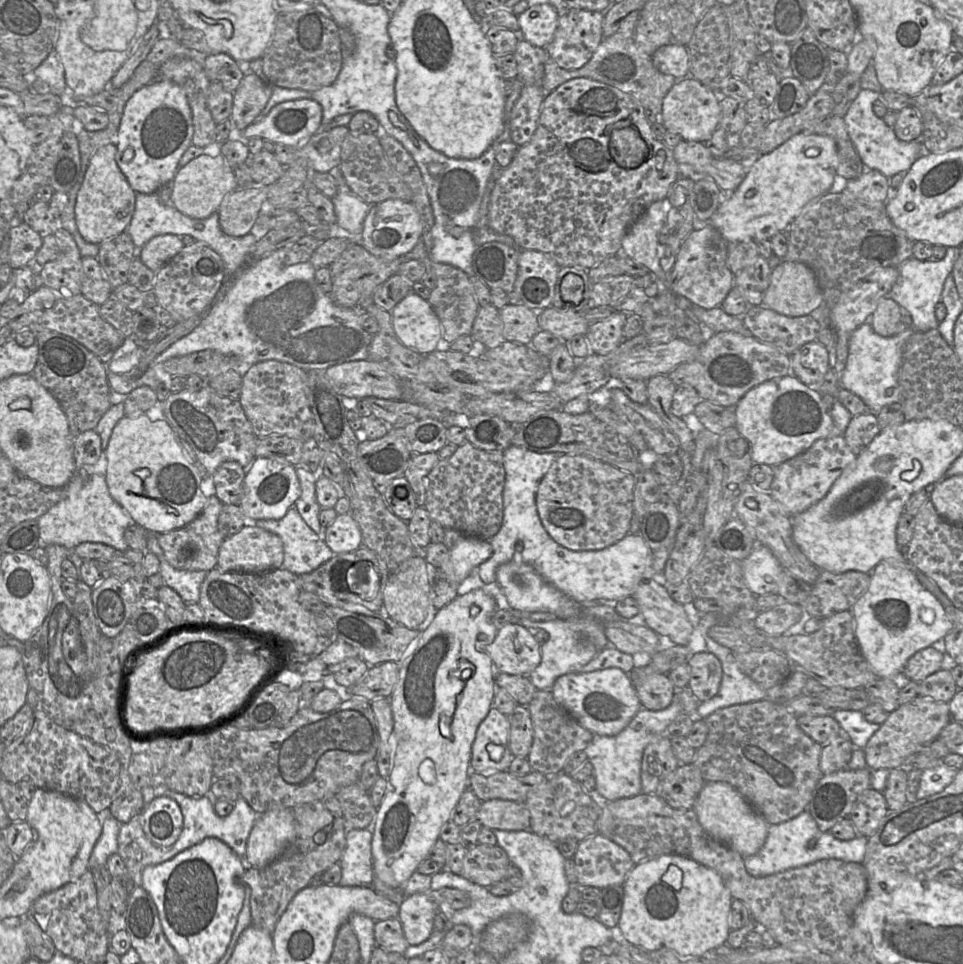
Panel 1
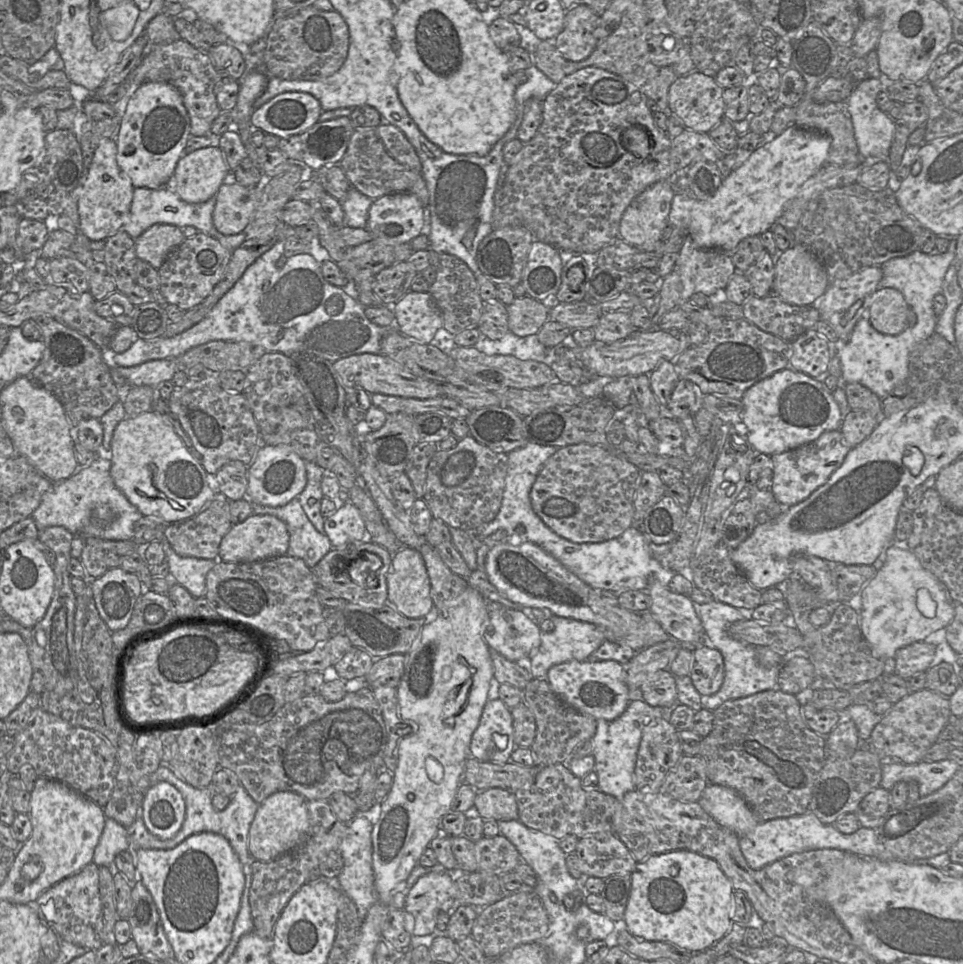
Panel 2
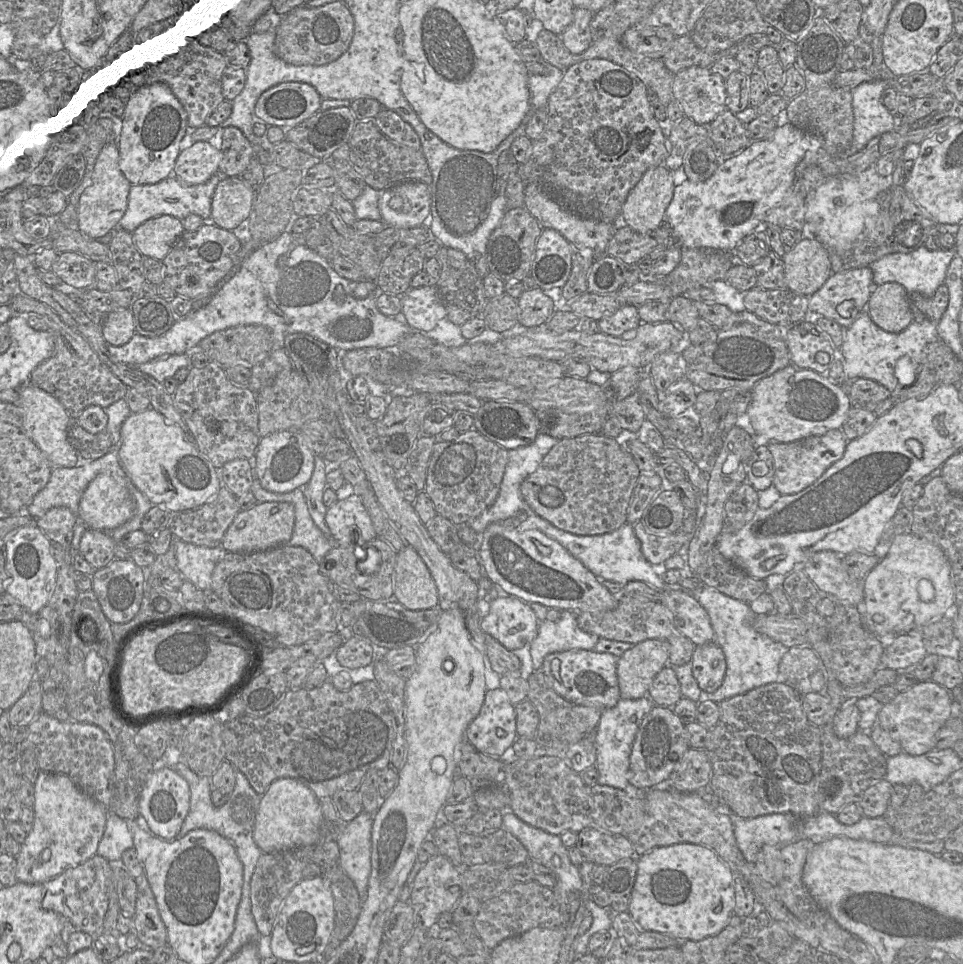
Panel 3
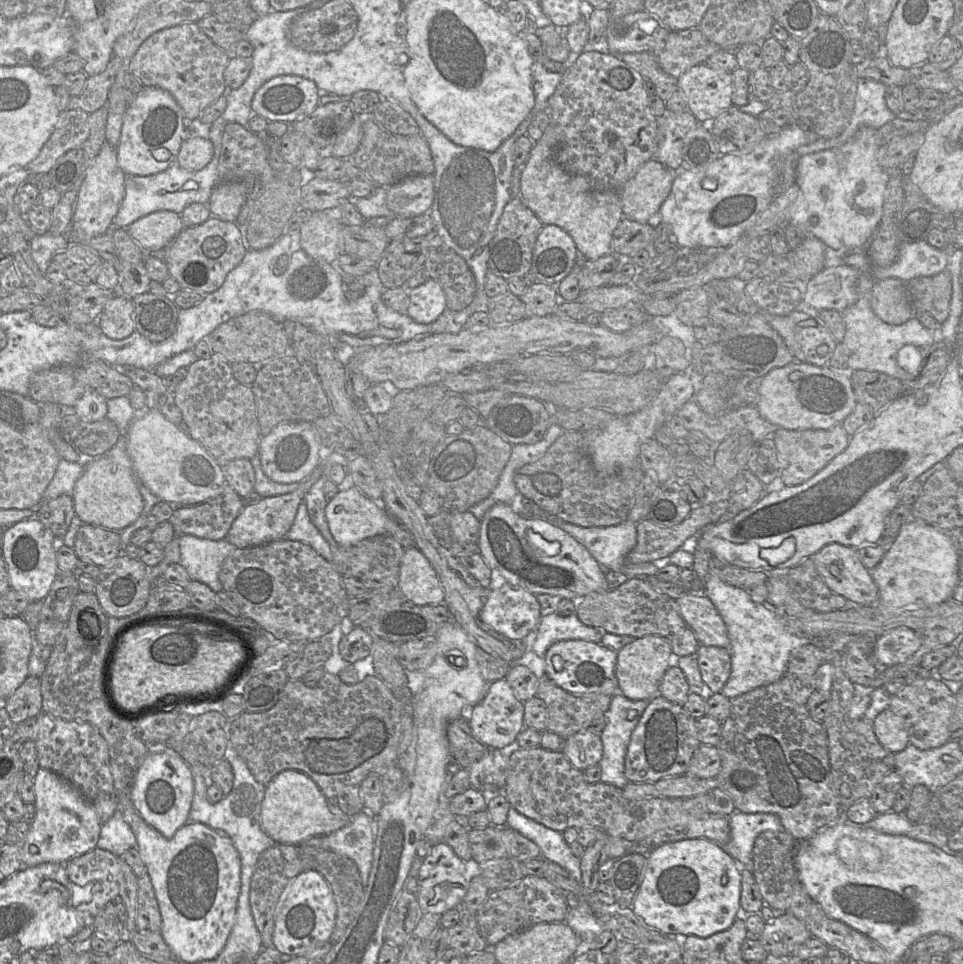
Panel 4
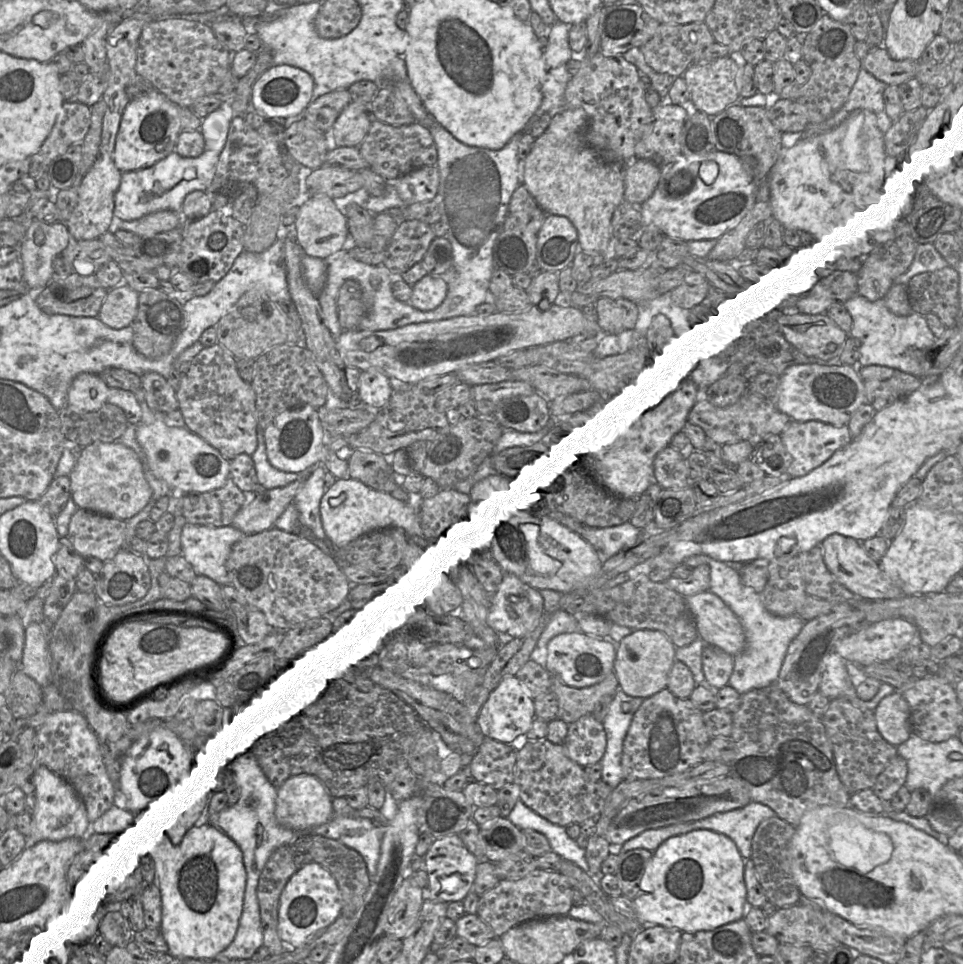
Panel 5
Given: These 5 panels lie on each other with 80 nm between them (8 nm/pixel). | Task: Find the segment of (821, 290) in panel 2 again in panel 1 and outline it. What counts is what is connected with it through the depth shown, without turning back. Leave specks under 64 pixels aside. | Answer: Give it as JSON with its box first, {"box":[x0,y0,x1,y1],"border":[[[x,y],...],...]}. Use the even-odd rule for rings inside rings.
{"box":[762,260,823,317],"border":[[[782,260],[773,270],[770,284],[762,300],[764,307],[789,317],[810,315],[823,303],[814,271],[801,262]]]}

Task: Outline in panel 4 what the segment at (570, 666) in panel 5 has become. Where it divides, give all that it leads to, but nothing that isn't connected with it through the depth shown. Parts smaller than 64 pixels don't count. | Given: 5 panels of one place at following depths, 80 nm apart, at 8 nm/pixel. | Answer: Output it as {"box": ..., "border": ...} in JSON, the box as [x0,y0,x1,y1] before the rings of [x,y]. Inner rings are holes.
{"box":[545,640,617,696],"border":[[[563,640],[552,644],[545,653],[545,674],[556,685],[574,693],[599,693],[608,696],[616,694],[617,651],[585,640]]]}

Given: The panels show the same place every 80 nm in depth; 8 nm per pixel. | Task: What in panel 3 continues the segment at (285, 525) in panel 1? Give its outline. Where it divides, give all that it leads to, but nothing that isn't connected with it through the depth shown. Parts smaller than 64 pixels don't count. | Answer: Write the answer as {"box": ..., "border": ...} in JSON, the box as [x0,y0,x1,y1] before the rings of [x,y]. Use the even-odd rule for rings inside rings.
{"box":[251,477,333,562],"border":[[[256,477],[251,492],[258,503],[289,502],[294,506],[294,527],[288,544],[305,548],[317,562],[320,562],[333,547],[333,542],[313,522],[304,499],[303,487],[283,493],[271,492],[264,489]]]}

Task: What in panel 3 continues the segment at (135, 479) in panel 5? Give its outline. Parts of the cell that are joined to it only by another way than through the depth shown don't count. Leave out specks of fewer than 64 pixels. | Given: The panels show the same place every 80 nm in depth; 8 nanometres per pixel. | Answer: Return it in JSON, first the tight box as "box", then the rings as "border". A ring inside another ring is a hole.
{"box":[78,472,135,532],"border":[[[103,472],[84,490],[78,518],[87,528],[110,532],[127,522],[135,509],[135,502],[126,485]]]}

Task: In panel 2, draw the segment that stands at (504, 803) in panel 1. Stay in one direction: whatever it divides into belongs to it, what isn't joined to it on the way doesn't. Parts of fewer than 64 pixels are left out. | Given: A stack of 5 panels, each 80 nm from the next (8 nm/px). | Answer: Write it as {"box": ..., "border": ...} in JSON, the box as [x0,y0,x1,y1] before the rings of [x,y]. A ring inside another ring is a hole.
{"box":[473,788,519,822],"border":[[[502,788],[477,792],[473,812],[482,819],[494,819],[498,822],[519,818],[514,793]]]}

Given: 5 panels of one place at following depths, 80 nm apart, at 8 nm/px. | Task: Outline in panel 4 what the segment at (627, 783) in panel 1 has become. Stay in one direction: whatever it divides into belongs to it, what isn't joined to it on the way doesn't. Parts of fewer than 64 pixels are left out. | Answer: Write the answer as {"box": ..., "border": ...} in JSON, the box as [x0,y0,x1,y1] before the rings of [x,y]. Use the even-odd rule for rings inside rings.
{"box":[599,691,651,789],"border":[[[620,691],[611,697],[606,714],[606,723],[600,737],[603,755],[599,762],[601,768],[600,781],[622,789],[628,780],[625,777],[625,756],[631,734],[639,718],[651,699],[633,700]],[[629,709],[637,711],[637,716],[629,718]]]}

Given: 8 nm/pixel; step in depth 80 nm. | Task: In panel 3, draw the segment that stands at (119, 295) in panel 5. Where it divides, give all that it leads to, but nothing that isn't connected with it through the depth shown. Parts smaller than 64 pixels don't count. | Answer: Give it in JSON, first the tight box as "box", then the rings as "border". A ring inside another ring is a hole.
{"box":[101,308,135,346],"border":[[[119,308],[106,314],[101,319],[101,329],[107,344],[122,346],[135,333],[133,313],[130,308]]]}

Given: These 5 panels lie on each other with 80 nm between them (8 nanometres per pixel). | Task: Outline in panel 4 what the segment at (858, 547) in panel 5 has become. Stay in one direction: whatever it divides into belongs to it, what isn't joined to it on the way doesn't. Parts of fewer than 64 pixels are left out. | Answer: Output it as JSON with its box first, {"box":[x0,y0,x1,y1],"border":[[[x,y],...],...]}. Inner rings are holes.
{"box":[812,543,879,605],"border":[[[838,543],[827,544],[812,556],[825,584],[852,605],[868,605],[879,600],[871,571],[860,562],[857,549]]]}

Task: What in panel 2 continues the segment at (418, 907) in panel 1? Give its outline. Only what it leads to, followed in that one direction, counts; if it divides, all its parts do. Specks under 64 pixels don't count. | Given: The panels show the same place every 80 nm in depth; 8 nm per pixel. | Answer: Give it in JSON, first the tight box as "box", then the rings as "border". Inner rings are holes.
{"box":[404,871,457,936],"border":[[[431,871],[420,877],[409,890],[404,905],[404,910],[414,918],[412,936],[431,935],[436,929],[438,914],[450,910],[456,892],[457,885],[449,871]]]}

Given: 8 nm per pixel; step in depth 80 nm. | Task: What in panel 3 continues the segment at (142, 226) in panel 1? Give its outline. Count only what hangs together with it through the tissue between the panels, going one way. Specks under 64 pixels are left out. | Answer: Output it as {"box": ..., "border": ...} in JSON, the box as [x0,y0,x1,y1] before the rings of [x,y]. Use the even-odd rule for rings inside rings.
{"box":[118,174,223,233],"border":[[[215,174],[205,183],[198,185],[184,184],[174,176],[156,184],[131,185],[127,209],[118,227],[132,233],[145,221],[161,215],[171,215],[183,220],[190,214],[196,214],[205,221],[209,221],[211,219],[212,197],[221,177],[223,177],[221,174]]]}

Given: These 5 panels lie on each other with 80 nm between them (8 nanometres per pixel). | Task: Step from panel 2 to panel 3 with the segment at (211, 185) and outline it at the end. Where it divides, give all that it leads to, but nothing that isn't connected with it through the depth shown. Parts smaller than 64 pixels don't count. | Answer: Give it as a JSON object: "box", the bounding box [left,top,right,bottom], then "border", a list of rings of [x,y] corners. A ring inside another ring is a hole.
{"box":[172,141,222,185],"border":[[[196,141],[180,151],[172,176],[187,185],[205,183],[219,173],[222,154],[209,141]]]}

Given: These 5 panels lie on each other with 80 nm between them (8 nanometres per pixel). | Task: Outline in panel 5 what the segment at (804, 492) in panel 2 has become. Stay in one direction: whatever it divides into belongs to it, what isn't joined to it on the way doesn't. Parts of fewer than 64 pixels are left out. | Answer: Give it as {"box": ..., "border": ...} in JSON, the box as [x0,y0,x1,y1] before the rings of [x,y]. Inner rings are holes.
{"box":[780,420,853,478],"border":[[[791,420],[780,434],[789,454],[790,465],[786,475],[794,478],[808,474],[827,461],[834,452],[848,445],[853,437],[848,425],[834,426],[817,420],[797,422]]]}

